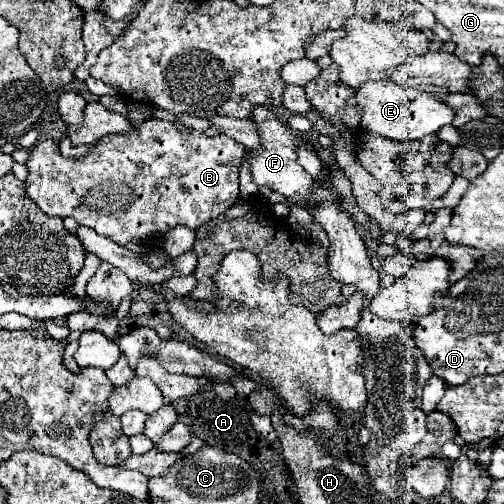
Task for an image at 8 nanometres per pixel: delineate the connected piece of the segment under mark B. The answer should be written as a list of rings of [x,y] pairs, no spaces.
[[[144,120],[128,134],[104,136],[96,148],[80,158],[64,158],[56,140],[42,140],[30,150],[26,196],[32,198],[48,216],[70,216],[78,224],[94,228],[98,234],[124,246],[134,238],[150,238],[154,232],[164,234],[182,224],[192,230],[214,220],[238,200],[238,168],[246,148],[236,140],[218,134],[204,136],[196,132],[182,132],[176,124],[166,120]]]

